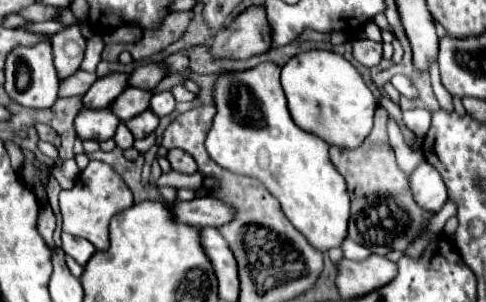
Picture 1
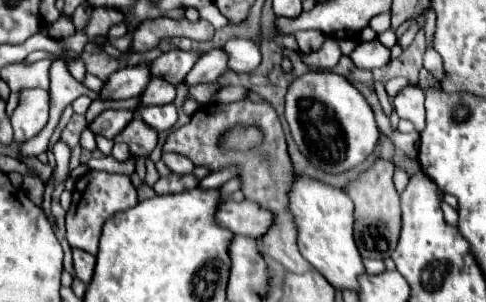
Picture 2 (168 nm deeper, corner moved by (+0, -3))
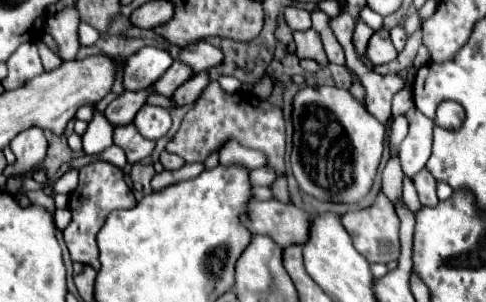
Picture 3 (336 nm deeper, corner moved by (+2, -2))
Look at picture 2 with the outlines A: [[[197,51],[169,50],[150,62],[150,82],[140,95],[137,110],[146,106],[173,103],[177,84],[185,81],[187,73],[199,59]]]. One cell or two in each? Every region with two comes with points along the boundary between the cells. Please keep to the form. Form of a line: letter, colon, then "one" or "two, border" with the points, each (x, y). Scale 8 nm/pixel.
A: two, border (150, 79), (153, 77), (162, 78), (175, 87)

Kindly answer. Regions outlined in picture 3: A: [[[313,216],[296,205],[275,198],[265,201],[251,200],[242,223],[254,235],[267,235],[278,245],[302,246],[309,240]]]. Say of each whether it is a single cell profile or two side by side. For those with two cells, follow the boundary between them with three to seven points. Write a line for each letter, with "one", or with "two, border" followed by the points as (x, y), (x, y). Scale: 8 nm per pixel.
A: one

